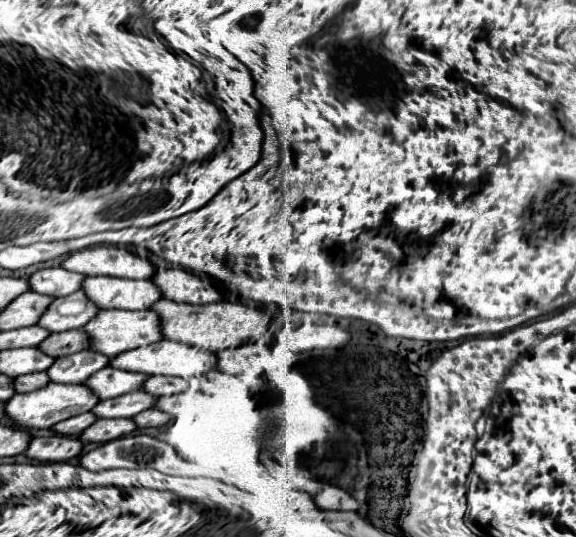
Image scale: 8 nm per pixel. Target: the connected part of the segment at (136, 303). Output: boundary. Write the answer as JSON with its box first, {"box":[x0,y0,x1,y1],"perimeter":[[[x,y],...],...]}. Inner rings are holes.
{"box":[81,277,161,309],"perimeter":[[[87,277],[81,291],[89,295],[99,309],[149,309],[161,299],[159,287],[149,281],[113,279],[113,277]]]}

